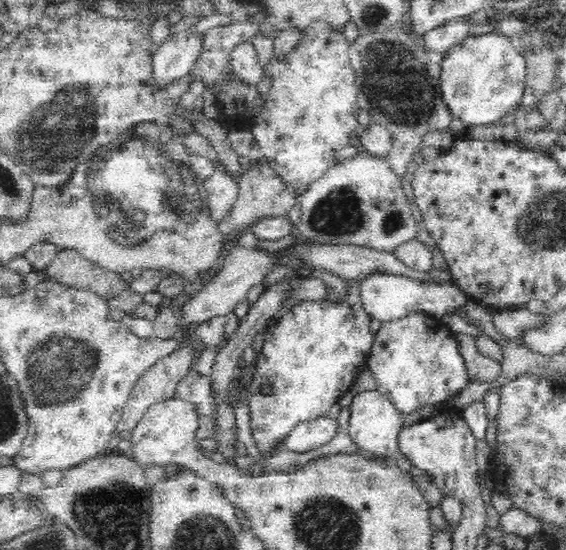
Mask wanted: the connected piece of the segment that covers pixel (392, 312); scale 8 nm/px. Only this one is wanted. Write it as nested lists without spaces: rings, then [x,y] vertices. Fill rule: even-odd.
[[[372,273],[360,281],[362,282],[360,294],[363,307],[369,317],[372,320],[378,320],[380,324],[400,320],[412,313],[426,313],[441,319],[456,308],[464,306],[470,299],[458,285],[452,282],[426,283],[402,275],[384,273]]]

